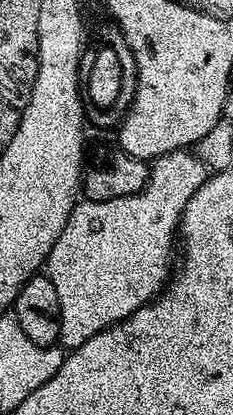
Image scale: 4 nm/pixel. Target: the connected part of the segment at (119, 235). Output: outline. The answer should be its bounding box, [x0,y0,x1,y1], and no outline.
[46,149,209,350]

